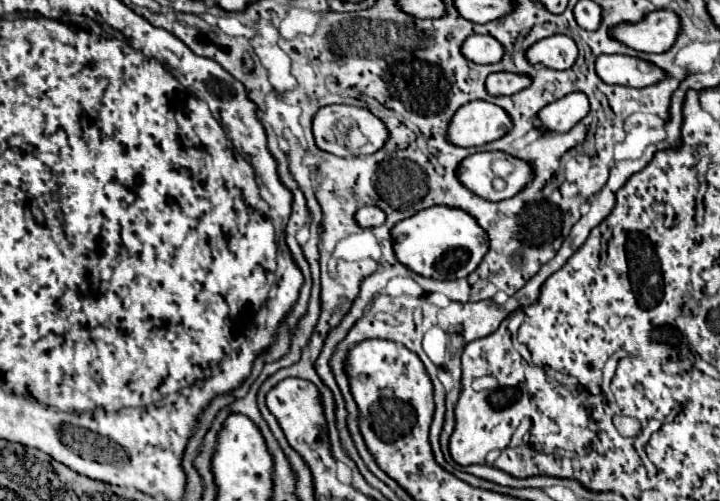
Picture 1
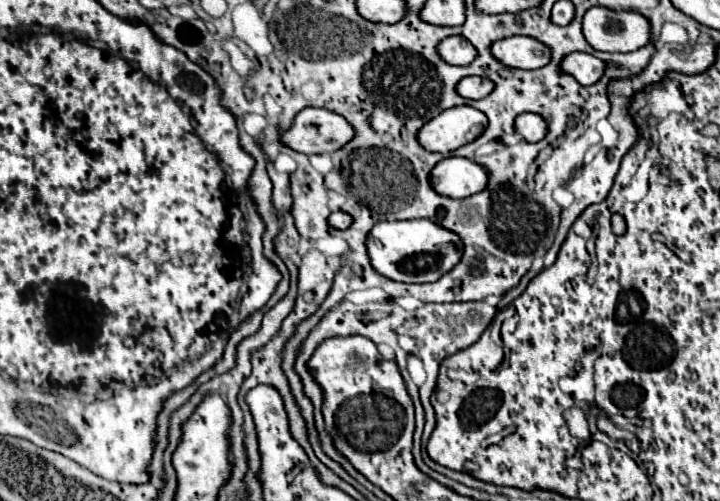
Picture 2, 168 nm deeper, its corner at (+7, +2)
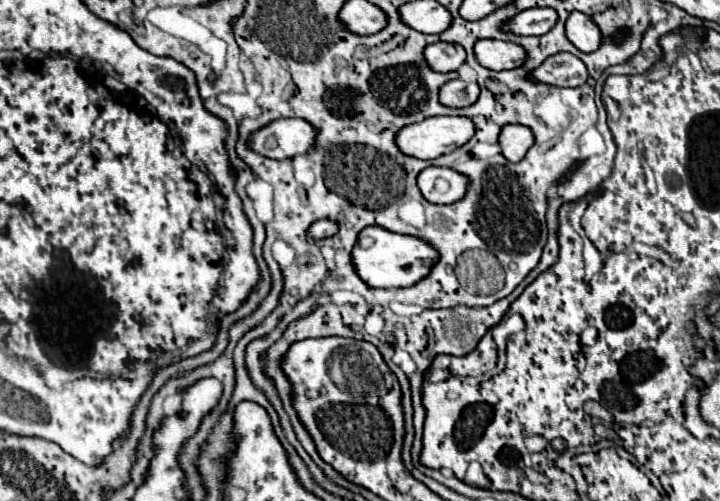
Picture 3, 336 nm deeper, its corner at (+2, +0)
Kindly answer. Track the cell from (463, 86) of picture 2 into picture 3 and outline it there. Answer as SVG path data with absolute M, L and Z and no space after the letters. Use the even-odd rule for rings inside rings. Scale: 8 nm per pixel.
M461 79L447 81L439 89L439 103L445 107L469 107L477 101L479 87L477 83L465 83Z

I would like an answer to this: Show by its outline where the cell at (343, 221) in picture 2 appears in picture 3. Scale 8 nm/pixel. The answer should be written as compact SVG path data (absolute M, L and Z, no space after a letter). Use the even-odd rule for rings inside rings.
M321 219L321 221L315 221L309 229L307 229L307 237L311 239L325 239L325 237L331 237L337 233L337 223L329 221L329 219Z

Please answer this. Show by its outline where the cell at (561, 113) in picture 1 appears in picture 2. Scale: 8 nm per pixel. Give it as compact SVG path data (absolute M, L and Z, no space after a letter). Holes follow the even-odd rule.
M522 113L516 117L516 131L520 135L524 135L526 141L530 141L530 143L540 141L548 133L546 117L542 117L540 113Z

